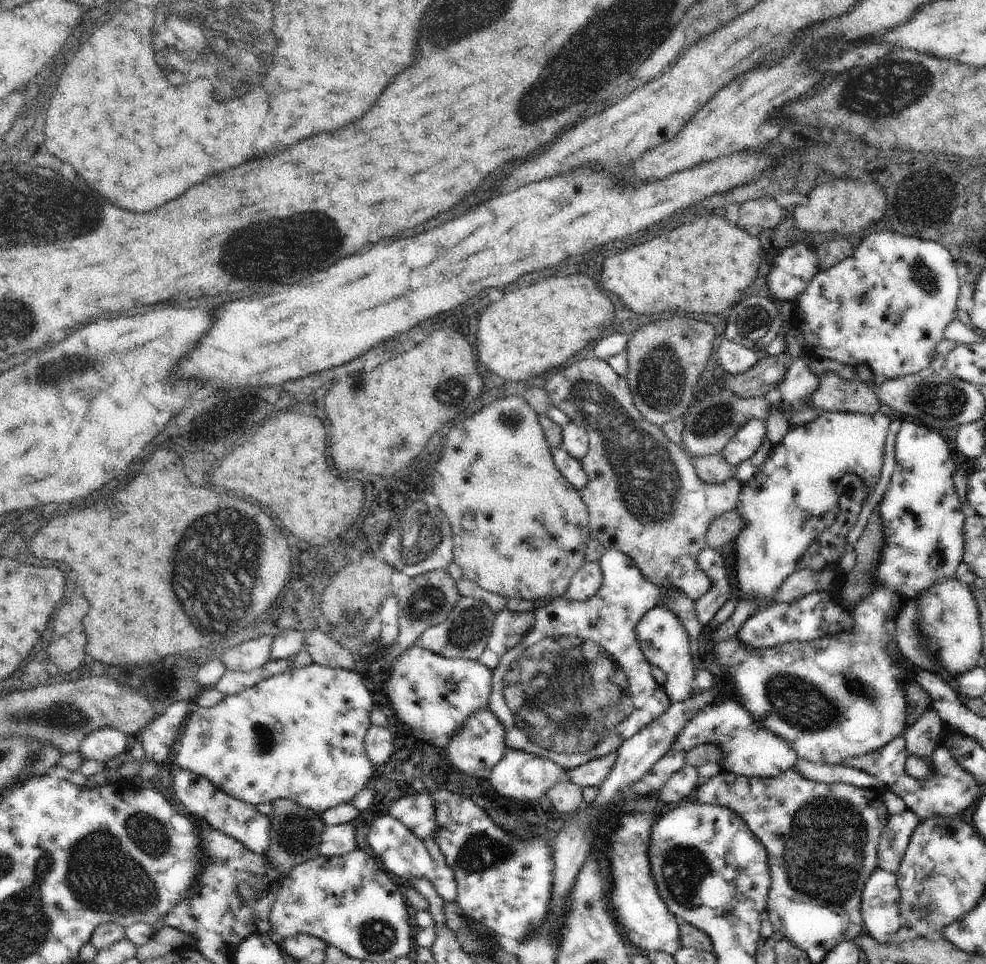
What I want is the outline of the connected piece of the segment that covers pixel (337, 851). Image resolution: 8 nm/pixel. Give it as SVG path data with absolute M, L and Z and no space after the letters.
M351 822L325 828L321 834L321 840L319 840L319 856L327 856L327 858L345 856L355 848L357 848L355 830L353 830Z

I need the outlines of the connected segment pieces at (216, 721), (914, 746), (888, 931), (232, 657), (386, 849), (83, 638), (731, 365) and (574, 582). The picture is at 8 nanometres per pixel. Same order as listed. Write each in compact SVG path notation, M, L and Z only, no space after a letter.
M309 664L301 670L289 668L237 696L225 696L213 708L193 706L177 738L175 764L181 772L189 770L209 778L213 786L247 804L291 800L315 814L323 814L339 804L349 804L371 780L375 764L365 752L371 706L375 706L371 686L359 672L333 670L319 664Z
M927 708L927 712L909 726L909 730L903 734L905 740L905 754L915 758L931 758L933 752L939 746L939 734L941 734L943 722L937 716L933 708Z
M875 868L861 890L863 934L879 944L891 944L901 924L899 888L893 872Z
M261 636L239 646L225 650L225 654L217 654L227 672L251 672L265 666L271 660L271 644L275 636Z
M379 814L371 826L369 826L369 834L367 834L367 844L373 848L375 858L381 860L381 868L393 876L397 882L413 882L415 878L427 878L433 888L437 890L437 894L445 900L445 902L455 902L457 900L457 882L455 882L455 874L449 866L441 866L437 864L431 854L427 852L423 840L419 836L415 836L401 820L385 814Z
M85 626L73 630L71 634L65 634L61 638L55 638L53 644L49 644L47 648L47 654L51 658L51 662L59 668L59 672L75 672L87 658L87 634L83 630Z
M723 340L721 346L715 350L717 364L729 372L729 376L745 374L753 364L757 364L757 352L749 350L741 344L735 344L731 340Z
M589 562L589 564L583 564L571 576L571 584L567 586L565 594L559 598L567 602L585 602L599 592L601 584L603 584L603 574L601 574L599 562Z

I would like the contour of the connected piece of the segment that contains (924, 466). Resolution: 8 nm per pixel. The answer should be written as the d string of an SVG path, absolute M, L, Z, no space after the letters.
M901 420L895 436L893 474L877 506L887 544L883 560L873 572L873 584L879 582L905 600L917 598L937 582L953 580L957 564L963 562L963 522L967 512L961 512L953 484L957 468L949 452L951 444L939 436L939 430L929 430L915 420Z

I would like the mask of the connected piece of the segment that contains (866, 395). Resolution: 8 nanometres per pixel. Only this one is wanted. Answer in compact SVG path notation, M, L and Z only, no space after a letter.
M835 372L819 376L819 388L811 398L811 408L819 408L821 412L873 416L879 412L879 406L881 402L867 384L845 380Z

